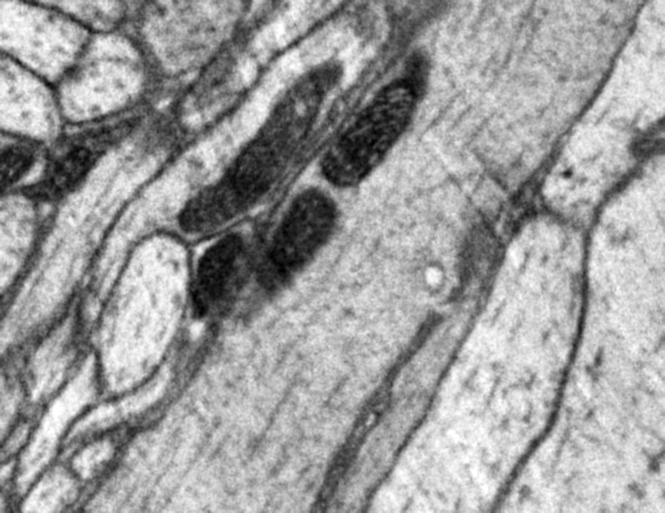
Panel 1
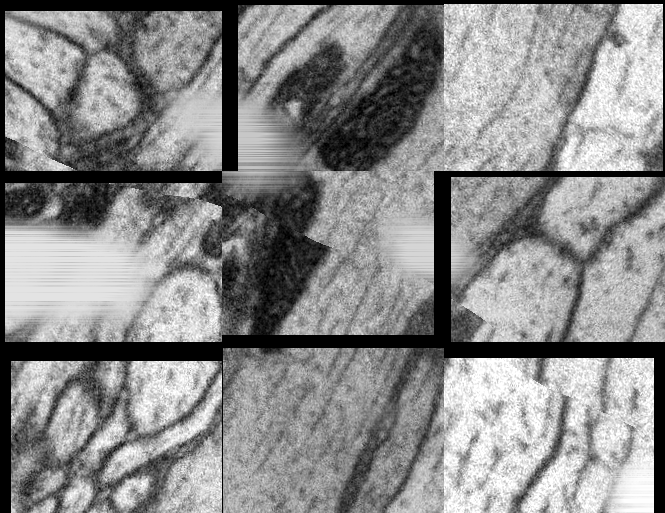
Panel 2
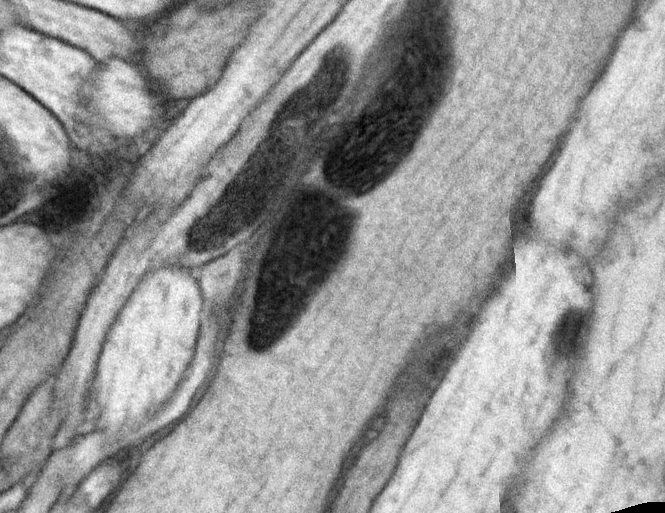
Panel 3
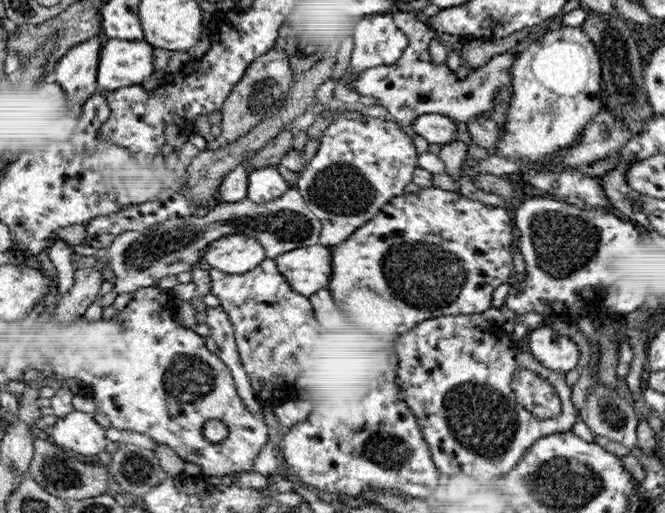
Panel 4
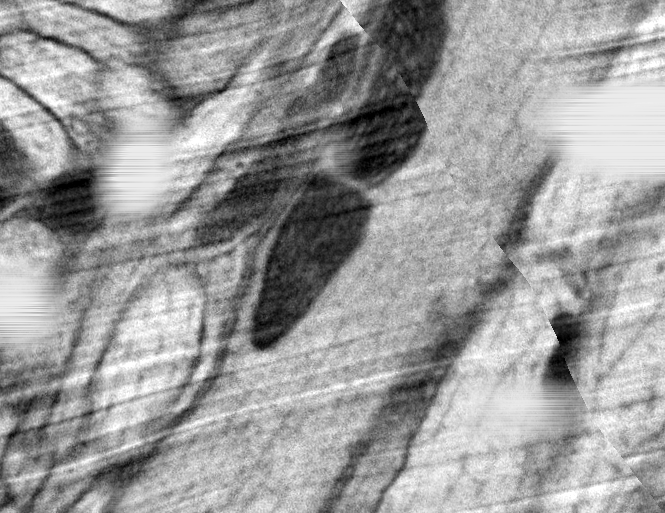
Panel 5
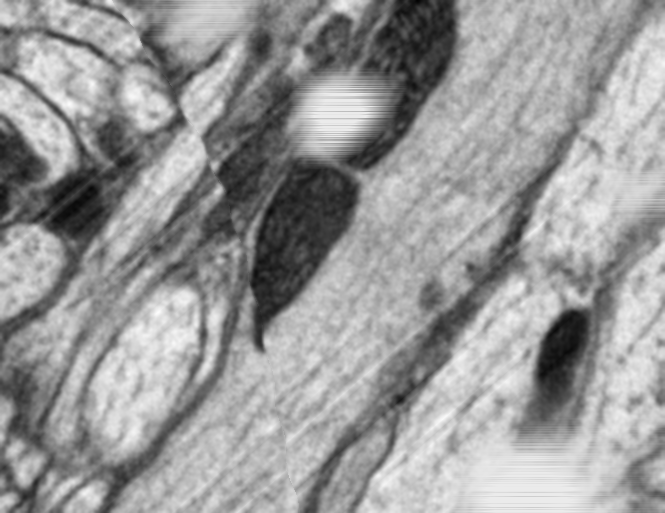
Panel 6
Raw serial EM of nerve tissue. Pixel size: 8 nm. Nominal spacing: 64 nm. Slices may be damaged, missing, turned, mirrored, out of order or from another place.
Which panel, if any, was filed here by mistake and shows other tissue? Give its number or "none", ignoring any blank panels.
4

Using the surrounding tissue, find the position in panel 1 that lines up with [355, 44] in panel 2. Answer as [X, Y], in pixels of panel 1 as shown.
[357, 51]

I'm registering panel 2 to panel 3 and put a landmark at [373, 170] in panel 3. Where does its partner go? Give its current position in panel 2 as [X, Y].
[373, 150]

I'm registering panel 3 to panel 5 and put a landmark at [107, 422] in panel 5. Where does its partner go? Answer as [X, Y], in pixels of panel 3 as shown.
[104, 418]

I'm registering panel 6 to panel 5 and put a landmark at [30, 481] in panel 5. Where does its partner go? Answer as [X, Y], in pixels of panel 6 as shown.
[33, 466]

